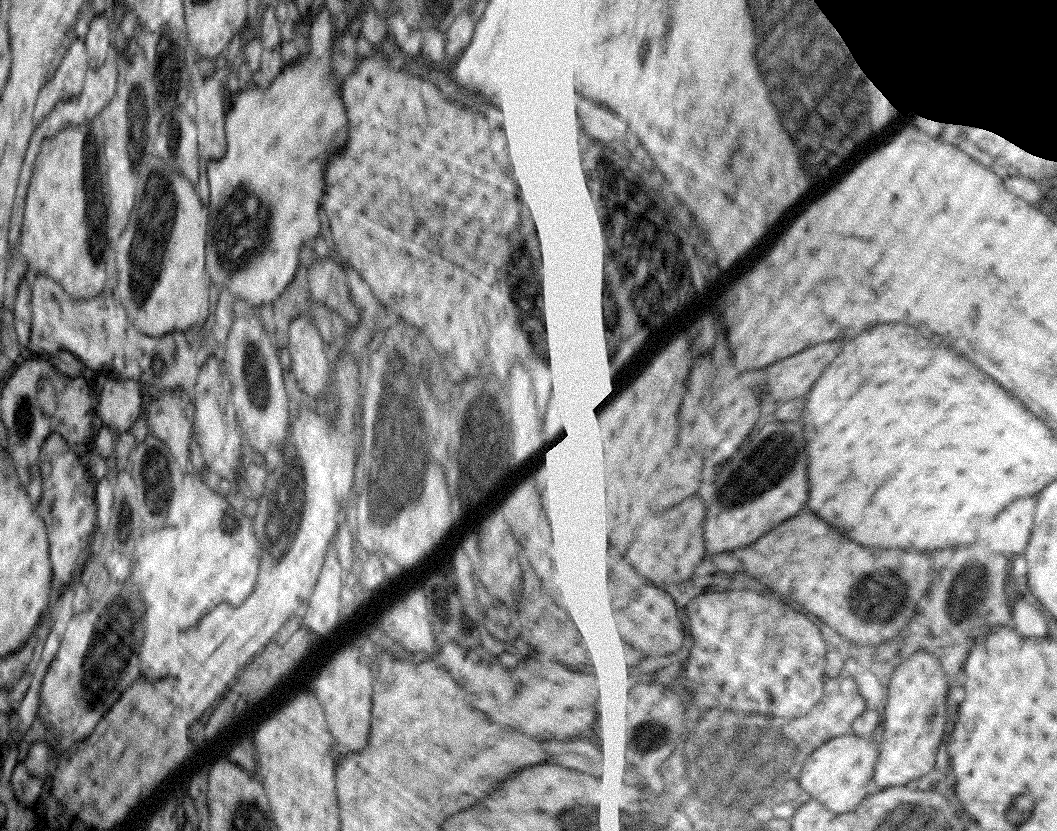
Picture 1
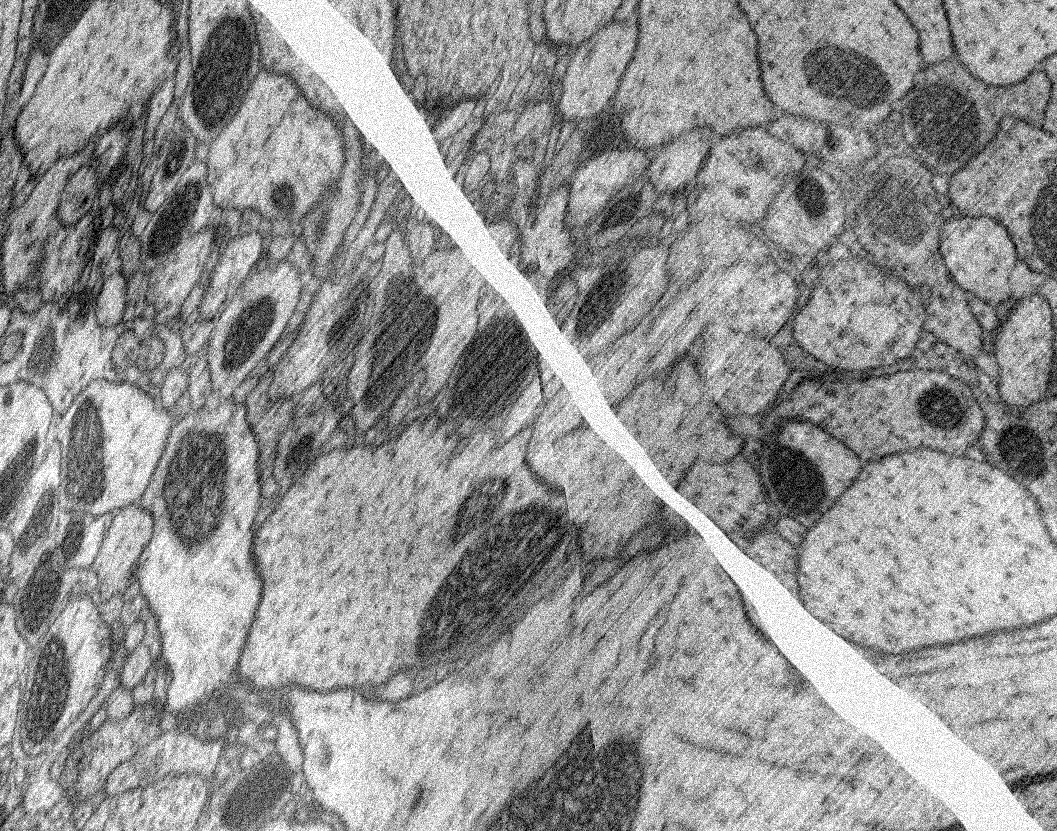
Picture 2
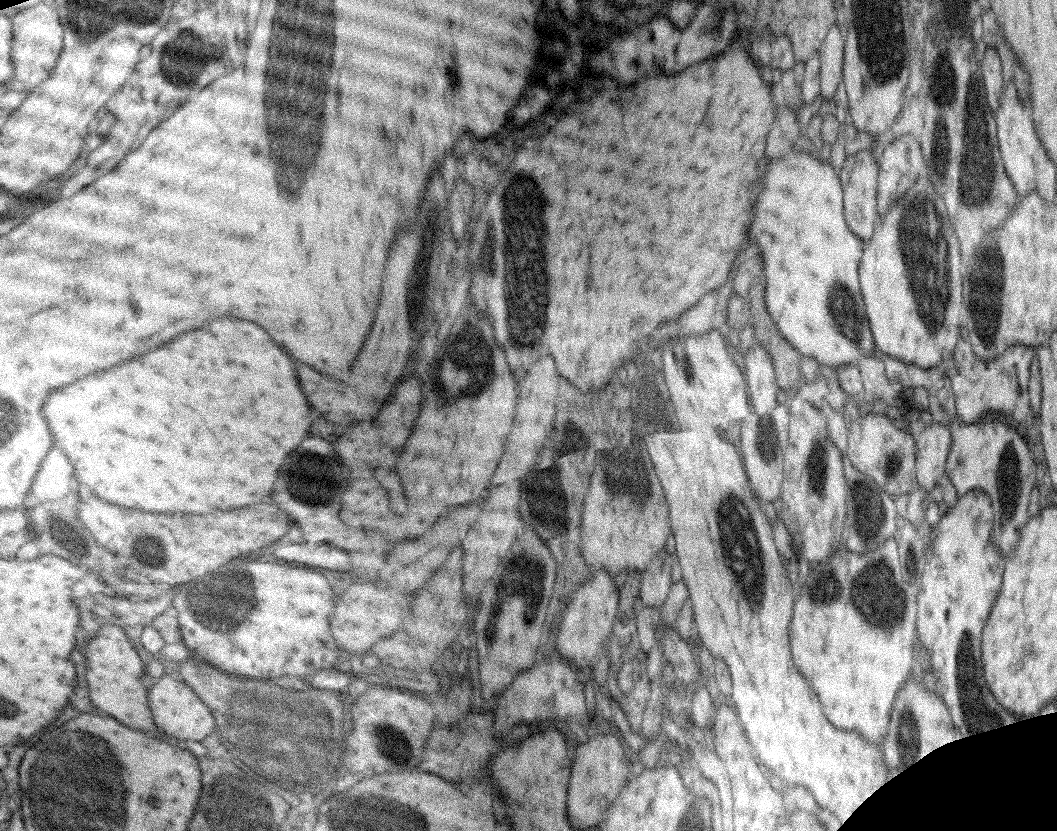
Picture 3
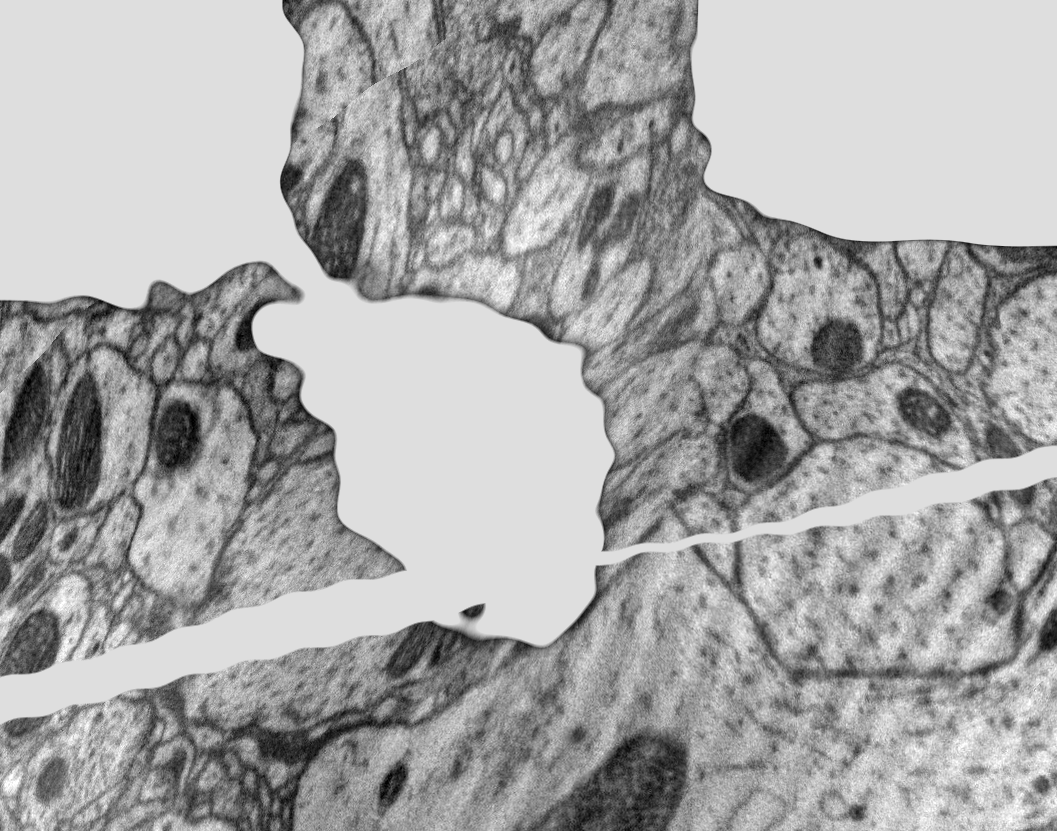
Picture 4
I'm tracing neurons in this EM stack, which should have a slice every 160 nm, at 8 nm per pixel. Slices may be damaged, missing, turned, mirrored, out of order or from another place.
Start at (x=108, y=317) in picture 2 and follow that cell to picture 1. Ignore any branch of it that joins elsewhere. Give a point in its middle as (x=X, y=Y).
(x=118, y=405)

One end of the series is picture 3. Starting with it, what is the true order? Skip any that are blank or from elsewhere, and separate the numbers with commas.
3, 4, 1, 2

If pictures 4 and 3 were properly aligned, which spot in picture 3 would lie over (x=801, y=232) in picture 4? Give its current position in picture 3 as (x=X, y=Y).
(x=301, y=672)

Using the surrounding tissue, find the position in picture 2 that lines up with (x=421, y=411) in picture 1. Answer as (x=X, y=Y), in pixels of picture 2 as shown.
(x=418, y=366)

